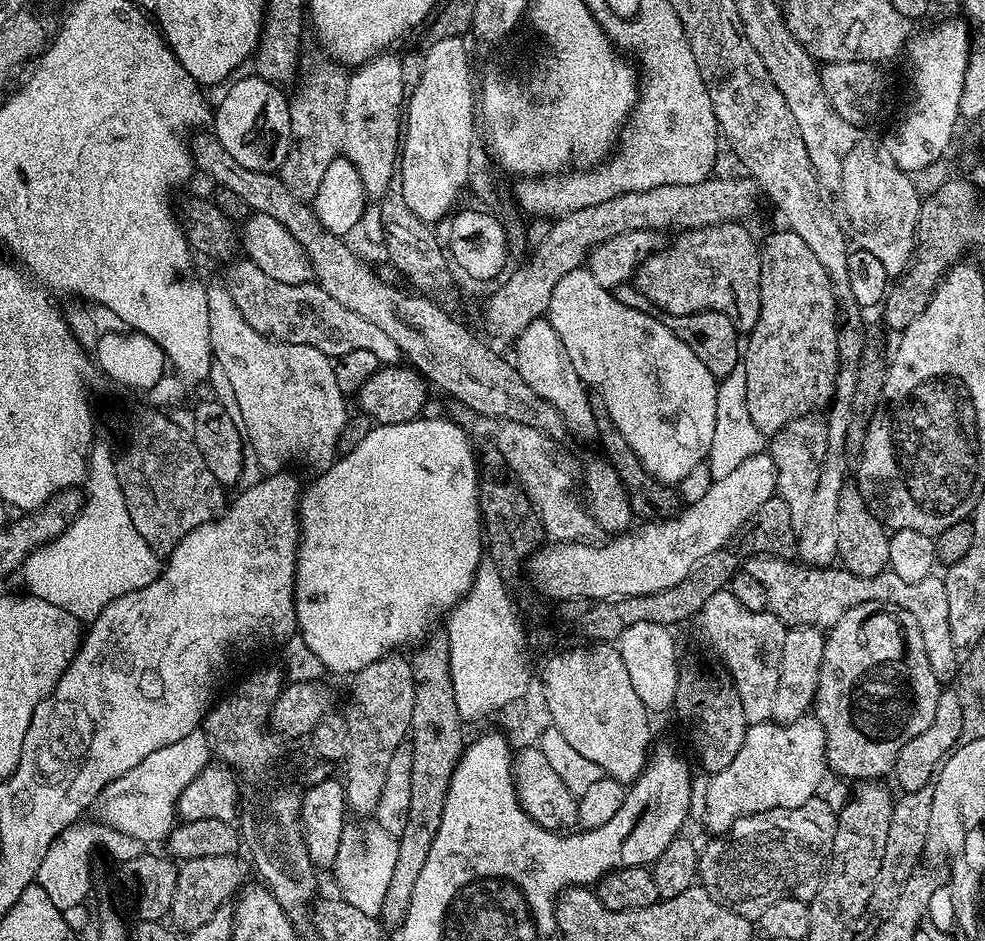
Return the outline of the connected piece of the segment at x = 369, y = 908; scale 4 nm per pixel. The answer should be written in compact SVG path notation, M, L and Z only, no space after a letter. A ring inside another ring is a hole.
M352 824L347 825L339 842L338 852L332 867L332 873L341 890L341 899L356 906L362 914L379 917L382 901L386 896L386 889L390 884L390 877L397 862L397 839L390 835L370 838L366 842L361 832Z

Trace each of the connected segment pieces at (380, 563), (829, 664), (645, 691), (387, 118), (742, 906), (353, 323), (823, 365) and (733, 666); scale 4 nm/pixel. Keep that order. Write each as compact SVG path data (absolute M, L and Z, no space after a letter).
M417 418L410 422L402 422L401 424L376 424L366 438L362 439L357 445L351 445L349 452L335 459L329 466L325 467L320 473L321 476L313 482L312 485L305 487L300 493L300 547L296 557L296 627L299 636L304 639L306 646L310 646L310 650L314 650L314 654L318 656L318 662L322 662L325 669L331 672L348 672L347 674L355 674L361 672L366 666L370 666L370 662L380 660L382 657L389 655L393 650L400 650L403 644L412 644L416 646L421 643L429 635L432 623L436 619L443 617L452 611L459 604L470 590L470 586L476 577L476 571L480 565L480 561L486 552L486 540L482 535L482 521L480 519L480 490L478 487L478 475L476 476L476 460L472 457L472 448L468 445L470 439L469 433L461 428L459 424L451 419L445 420L424 420L425 418Z
M862 602L858 606L846 610L846 614L842 614L842 618L838 618L838 622L827 629L824 637L822 670L818 674L818 690L814 705L814 715L820 725L824 727L826 734L829 769L833 773L837 772L837 777L848 782L879 781L887 772L889 775L896 767L896 759L902 746L906 746L906 742L910 742L910 738L918 738L918 734L922 734L922 730L926 730L926 726L930 726L930 721L934 719L934 710L938 707L941 691L942 681L934 674L934 670L930 666L930 658L926 658L926 642L922 642L922 630L918 630L918 618L914 618L914 614L910 610L886 602Z
M638 622L630 626L620 635L618 647L622 654L622 662L626 662L626 670L630 673L630 686L642 698L649 713L669 711L675 702L678 665L676 666L676 640L663 624L654 622Z
M391 51L380 53L368 63L359 65L348 78L342 154L354 162L354 170L358 170L358 178L362 178L368 198L387 197L398 176L402 121L406 116L406 85L400 56L392 55Z
M813 798L797 808L775 808L738 818L730 831L712 838L712 841L702 848L699 883L712 900L753 922L759 921L765 906L775 900L795 898L810 901L814 894L818 894L820 882L828 866L828 858L832 854L836 817L837 813L832 811L824 798Z
M247 258L237 259L229 263L227 268L226 283L230 295L244 320L256 332L279 342L318 348L331 358L349 353L350 350L370 350L370 354L374 354L381 365L396 366L401 363L401 352L385 331L374 326L374 322L366 322L362 314L356 314L338 303L319 284L278 282L278 278L270 278L270 274L258 270L256 263Z
M782 230L772 232L762 240L758 322L752 327L742 352L742 363L746 366L746 410L750 410L750 419L760 432L778 433L794 418L820 410L816 408L827 409L831 405L836 394L836 376L842 367L836 306L838 299L827 270L798 234Z
M725 590L714 594L710 602L706 602L706 610L701 610L702 626L706 624L706 630L714 642L711 651L715 655L720 655L720 660L724 663L727 679L736 688L742 702L742 710L745 711L745 718L749 725L767 724L772 720L774 710L774 693L778 690L778 670L782 662L782 642L786 642L788 628L783 622L773 614L773 612L751 612L746 610L746 606L738 603L738 598L734 598L731 590Z

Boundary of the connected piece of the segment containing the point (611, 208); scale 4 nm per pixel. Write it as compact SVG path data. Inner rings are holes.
M709 178L697 185L655 186L637 193L618 194L609 201L553 219L547 225L548 233L537 242L528 262L512 273L509 271L508 280L501 279L495 285L497 288L489 296L484 310L490 330L512 338L530 322L543 317L548 311L554 286L558 286L566 274L581 268L596 245L618 234L654 232L664 228L687 230L744 222L747 216L755 214L760 200L760 186L751 178Z

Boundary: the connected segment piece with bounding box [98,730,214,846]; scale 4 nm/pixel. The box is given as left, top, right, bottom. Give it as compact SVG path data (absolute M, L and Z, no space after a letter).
M197 730L186 734L186 738L182 738L182 742L174 742L174 746L162 746L162 750L154 750L154 754L142 758L142 762L138 762L138 766L134 766L134 770L122 774L117 780L111 780L100 792L98 802L106 802L108 814L106 814L106 818L98 818L99 823L112 828L115 832L121 832L123 836L139 840L144 846L154 843L159 836L160 839L167 837L174 827L178 814L176 803L182 790L186 790L186 786L190 786L190 782L194 782L194 778L198 778L201 770L213 759L214 754L206 754L209 747L209 737L203 731Z

